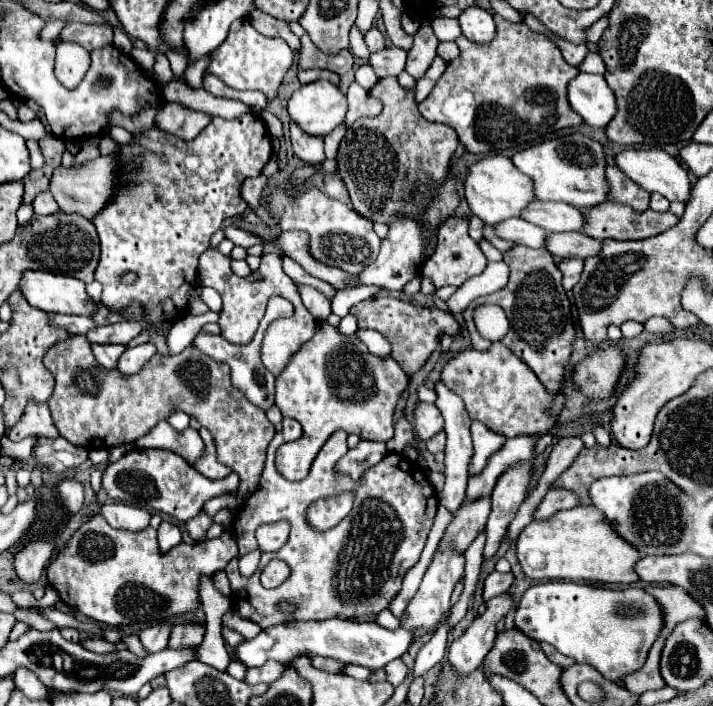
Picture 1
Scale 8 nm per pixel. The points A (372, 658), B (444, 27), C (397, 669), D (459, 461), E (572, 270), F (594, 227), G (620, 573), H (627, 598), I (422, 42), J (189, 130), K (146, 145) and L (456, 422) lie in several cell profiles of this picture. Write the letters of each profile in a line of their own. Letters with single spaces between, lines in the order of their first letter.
A
B
C
D L
E
F
G
H
I
J
K

